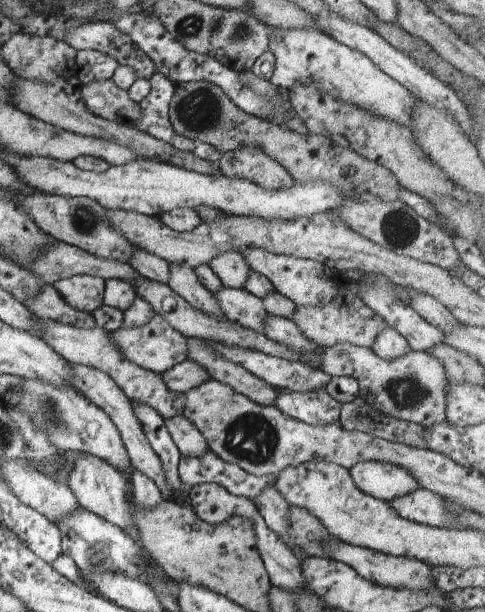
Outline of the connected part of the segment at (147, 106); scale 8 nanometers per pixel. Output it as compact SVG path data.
M156 71L148 81L152 83L152 89L140 102L141 122L138 128L141 132L147 132L163 142L169 142L175 149L195 150L196 141L177 134L171 124L169 109L175 94L175 82L159 71Z

